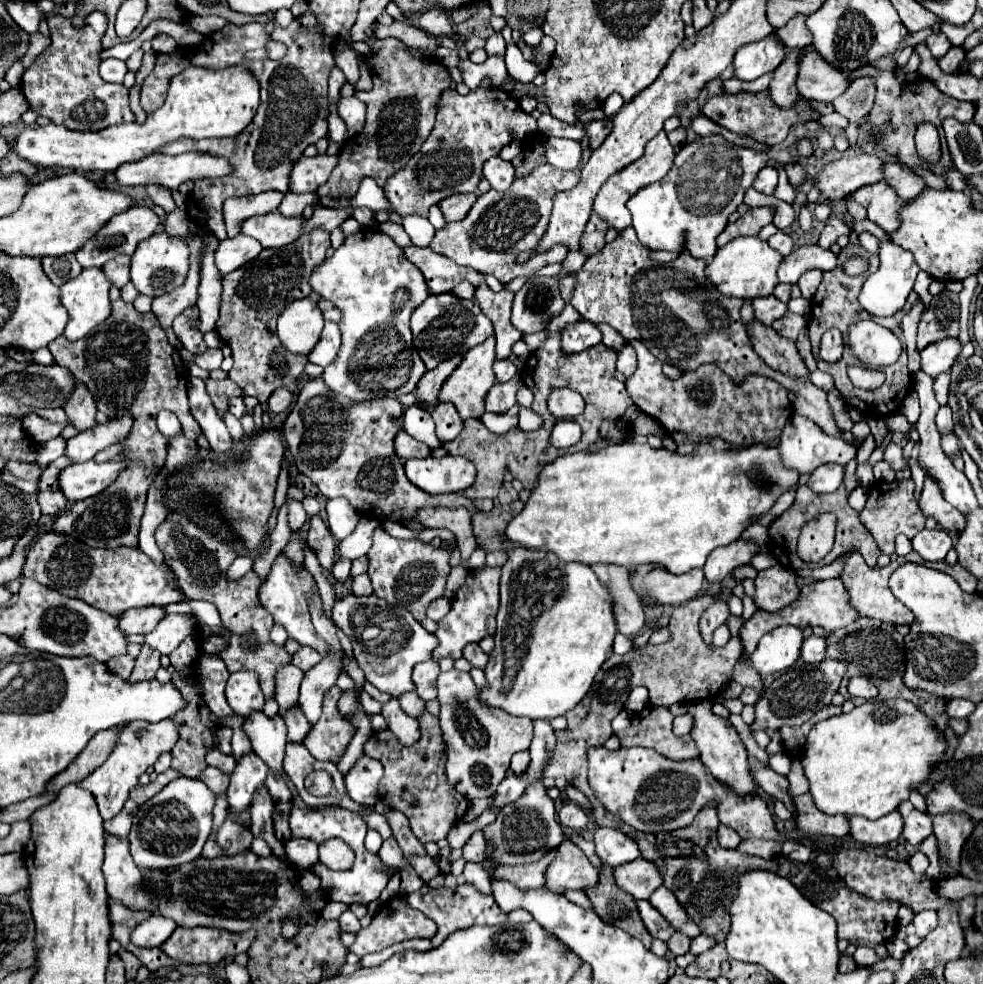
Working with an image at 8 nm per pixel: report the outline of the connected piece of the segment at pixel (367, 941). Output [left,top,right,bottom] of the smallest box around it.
[349,896,437,958]

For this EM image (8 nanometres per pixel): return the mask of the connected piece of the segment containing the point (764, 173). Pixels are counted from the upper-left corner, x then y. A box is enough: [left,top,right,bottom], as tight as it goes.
[753,166,777,194]

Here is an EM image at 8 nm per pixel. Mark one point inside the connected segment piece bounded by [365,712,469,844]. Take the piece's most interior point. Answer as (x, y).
(417, 773)

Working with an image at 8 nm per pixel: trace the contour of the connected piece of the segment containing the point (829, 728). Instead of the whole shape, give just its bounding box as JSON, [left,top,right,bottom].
[801,698,945,820]

